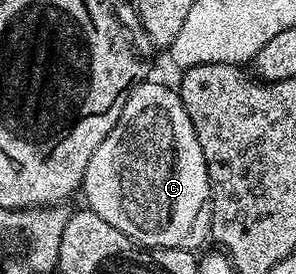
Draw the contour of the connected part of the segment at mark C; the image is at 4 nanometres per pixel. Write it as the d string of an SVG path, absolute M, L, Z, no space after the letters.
M152 82L139 83L132 90L122 109L122 117L118 117L118 121L114 125L114 129L110 129L106 141L102 141L102 145L98 145L94 157L90 157L90 165L86 165L84 174L82 195L88 198L87 206L91 211L98 213L98 217L102 217L102 221L114 225L114 229L121 231L133 243L138 243L141 247L169 247L170 249L195 252L196 247L202 246L206 241L209 242L212 229L212 198L210 197L210 177L206 169L206 157L202 157L202 145L198 145L198 137L194 133L194 125L190 125L190 117L186 117L186 109L180 100L179 90L172 88L171 91L164 83Z

